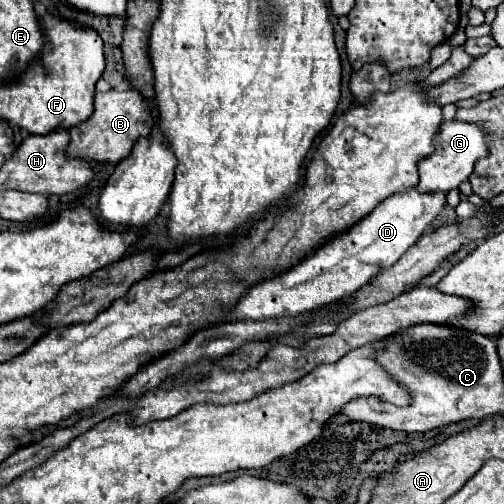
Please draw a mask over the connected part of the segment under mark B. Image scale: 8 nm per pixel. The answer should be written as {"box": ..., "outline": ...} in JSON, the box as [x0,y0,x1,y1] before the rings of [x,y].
{"box":[68,89,154,163],"outline":[[[110,89],[106,93],[96,93],[94,97],[94,115],[70,129],[70,145],[68,157],[90,159],[98,163],[120,163],[126,159],[140,137],[148,137],[154,129],[154,117],[150,103],[138,93],[138,89],[116,91]]]}

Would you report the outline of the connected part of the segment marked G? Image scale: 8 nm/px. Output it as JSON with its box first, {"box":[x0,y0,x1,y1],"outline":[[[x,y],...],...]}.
{"box":[418,119,492,193],"outline":[[[458,119],[444,121],[440,133],[436,135],[436,151],[430,157],[422,159],[418,165],[418,171],[420,171],[418,189],[424,193],[456,189],[462,181],[466,181],[470,177],[474,163],[482,157],[488,157],[490,139],[492,139],[492,135],[482,125],[466,123],[466,121],[458,121]]]}

